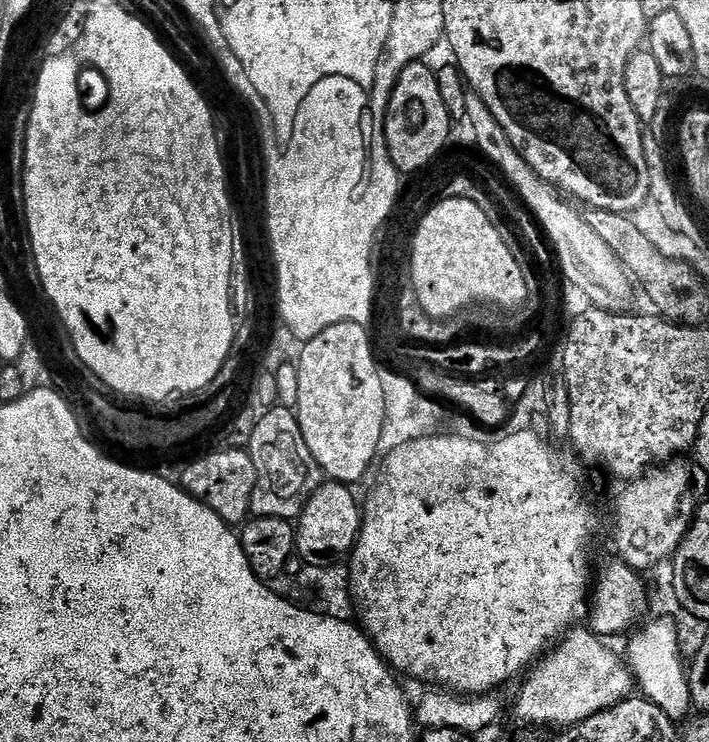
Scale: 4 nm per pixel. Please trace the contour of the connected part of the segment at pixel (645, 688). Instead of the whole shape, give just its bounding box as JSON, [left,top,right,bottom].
[625,616,692,721]

